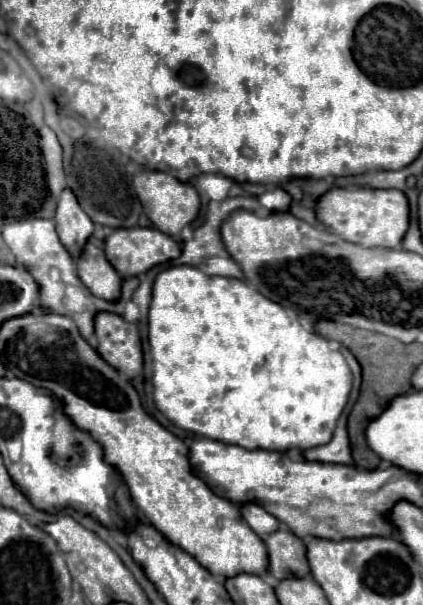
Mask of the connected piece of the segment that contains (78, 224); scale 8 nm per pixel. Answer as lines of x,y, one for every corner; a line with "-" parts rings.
69,189
61,191
57,199
57,213
55,213
55,229
59,235
61,245
67,253
77,259
93,235
93,223
87,219
87,213
79,207
75,195

